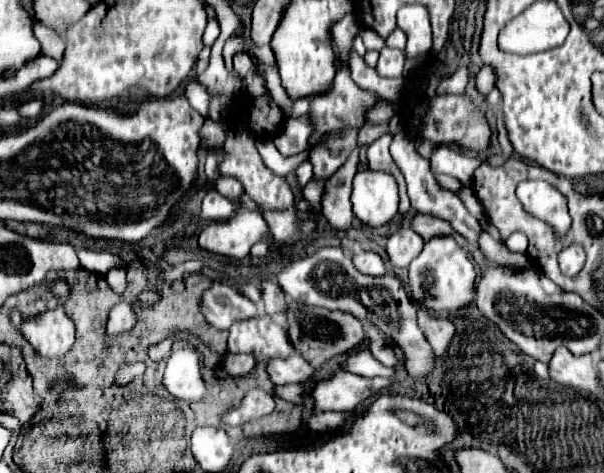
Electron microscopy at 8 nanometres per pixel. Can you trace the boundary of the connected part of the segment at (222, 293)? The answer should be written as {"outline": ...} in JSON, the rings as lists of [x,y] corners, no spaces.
{"outline":[[[214,282],[202,298],[202,314],[208,324],[220,330],[228,330],[234,322],[250,320],[258,314],[252,300],[242,296],[236,288],[228,284]]]}

